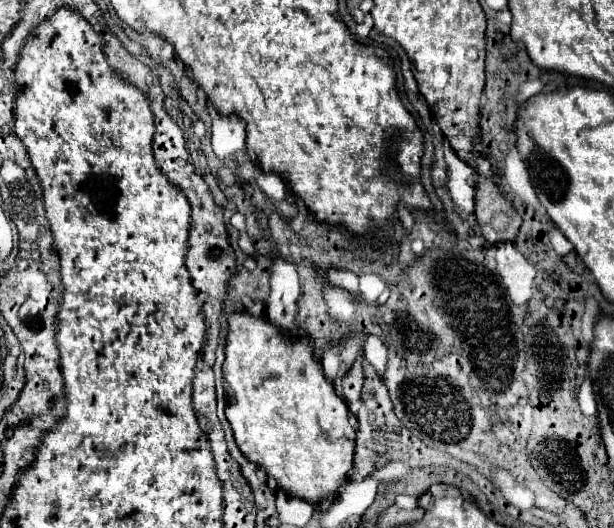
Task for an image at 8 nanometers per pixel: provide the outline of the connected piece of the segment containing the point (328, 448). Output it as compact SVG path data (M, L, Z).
M248 312L232 314L228 318L228 328L224 362L226 418L232 426L240 452L246 460L264 468L266 476L272 476L278 482L278 488L292 498L302 498L312 506L320 506L326 498L338 496L340 486L346 484L348 472L352 470L356 430L348 422L348 408L344 400L334 392L334 386L326 382L322 364L312 354L310 340L300 336L292 342L264 316L254 318Z

